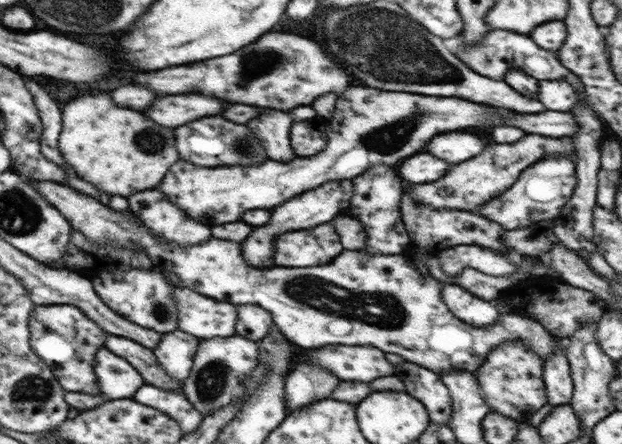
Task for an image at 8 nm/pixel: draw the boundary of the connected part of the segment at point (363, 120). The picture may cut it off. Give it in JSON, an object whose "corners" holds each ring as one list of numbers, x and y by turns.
{"corners":[[349,86,347,92,343,92,343,96,337,98,335,107,331,124,327,128,327,134,329,134,327,148,317,156,293,158,287,164,263,160,263,164,259,166,223,166,221,168,199,168,191,162,179,160,177,164,169,168,167,182,163,180,158,189,165,192,167,199,185,211,189,217,198,223,202,222,211,229,215,225,239,221,243,212,257,210,257,208,275,208,287,202,289,198,299,196,327,182,343,181,360,176,373,164,398,166,405,158,413,156,413,152,415,154,423,152,427,142,437,134,461,130,467,126,495,126,495,122,507,116,507,110,493,108,487,104,485,106,473,104,469,100,461,100,453,96,445,98,444,96,413,95,409,92,385,92,385,90,364,86]]}

